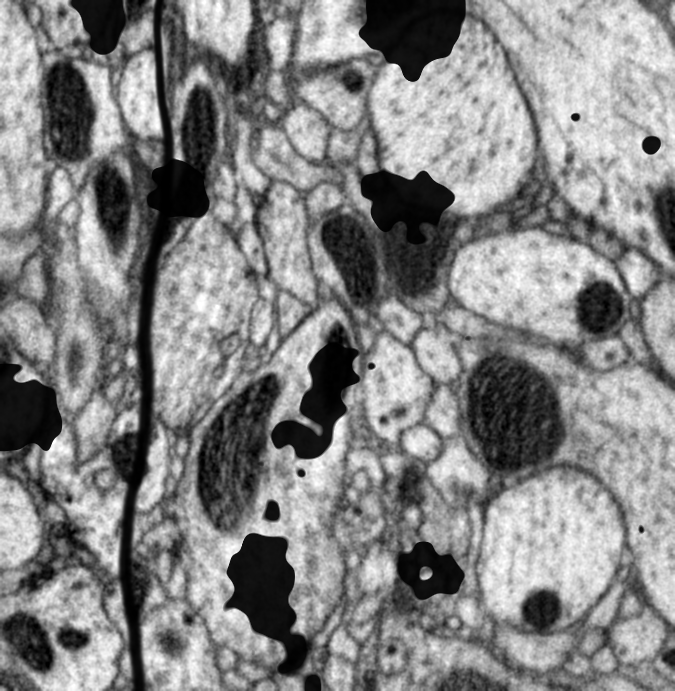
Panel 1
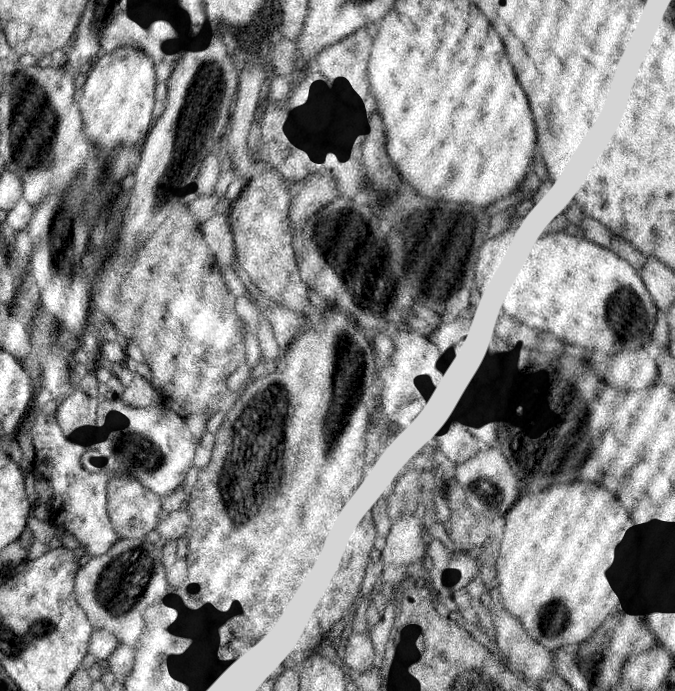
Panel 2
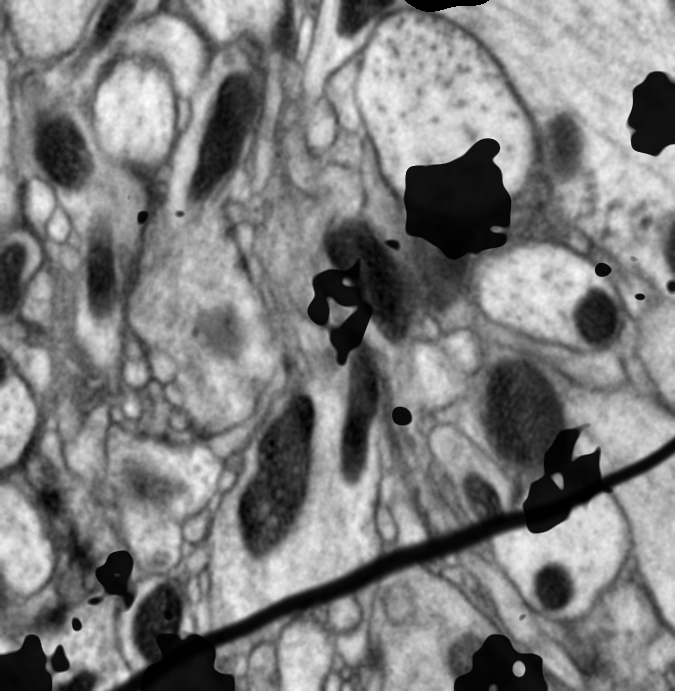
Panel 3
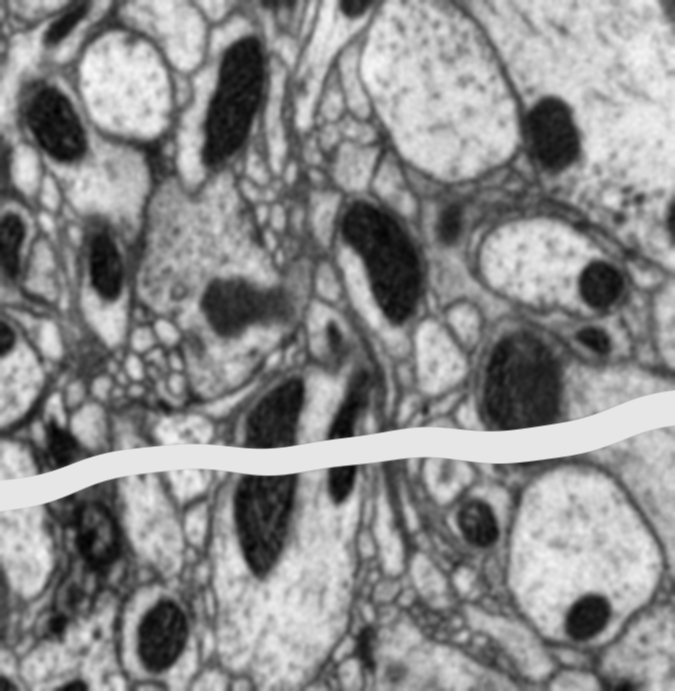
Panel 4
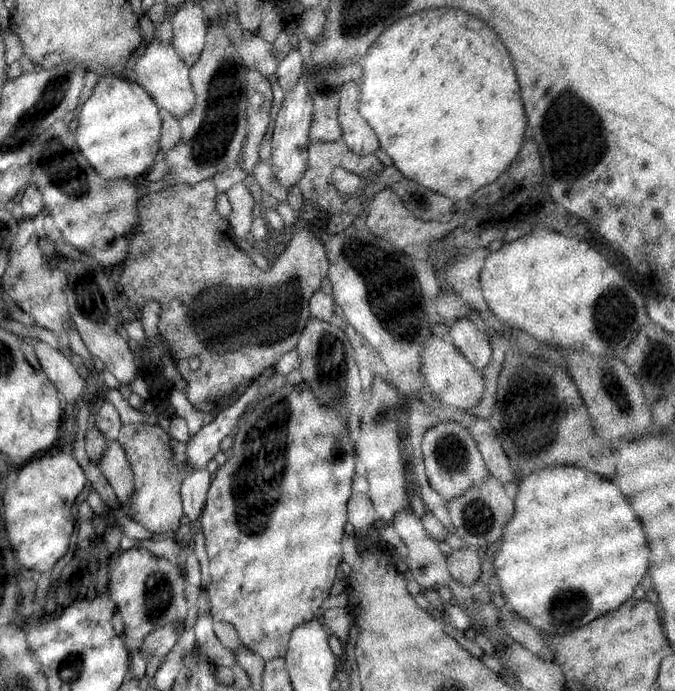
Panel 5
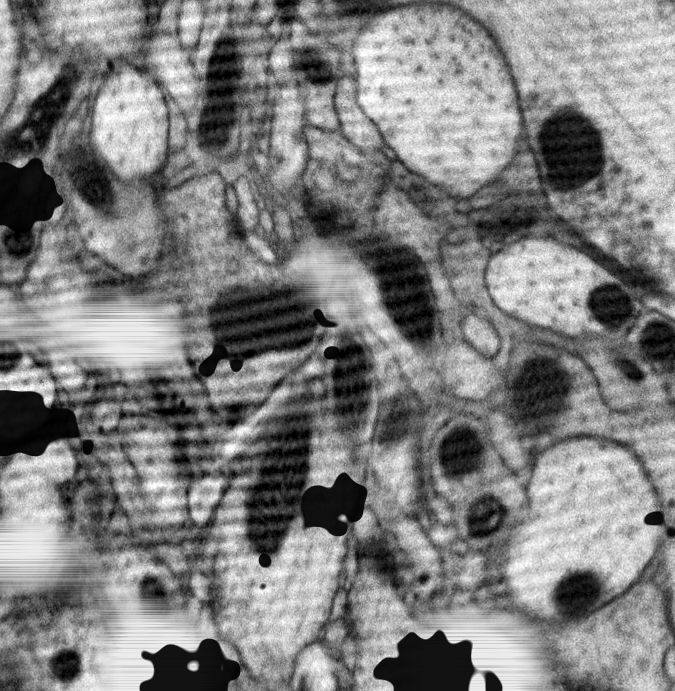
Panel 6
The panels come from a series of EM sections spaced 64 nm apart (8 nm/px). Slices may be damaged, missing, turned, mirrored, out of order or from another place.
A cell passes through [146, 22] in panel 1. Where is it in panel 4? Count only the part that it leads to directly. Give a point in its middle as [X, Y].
[159, 12]

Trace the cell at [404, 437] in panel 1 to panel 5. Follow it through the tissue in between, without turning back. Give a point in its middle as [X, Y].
[453, 462]

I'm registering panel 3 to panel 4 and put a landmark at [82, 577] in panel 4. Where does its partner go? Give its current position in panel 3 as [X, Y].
[83, 574]

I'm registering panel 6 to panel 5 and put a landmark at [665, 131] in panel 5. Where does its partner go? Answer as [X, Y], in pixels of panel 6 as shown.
[661, 149]

